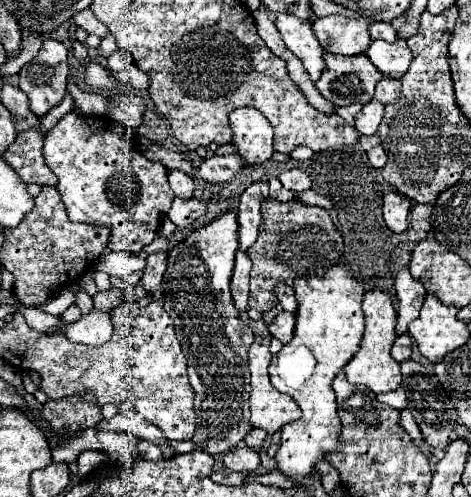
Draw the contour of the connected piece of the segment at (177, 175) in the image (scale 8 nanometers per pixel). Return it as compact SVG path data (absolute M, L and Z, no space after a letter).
M168 170L170 176L170 188L174 190L176 196L180 198L192 198L192 190L194 190L194 180L180 170Z

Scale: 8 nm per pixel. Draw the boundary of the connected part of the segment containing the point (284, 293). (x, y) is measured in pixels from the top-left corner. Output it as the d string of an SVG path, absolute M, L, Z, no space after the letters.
M278 284L274 292L276 292L276 296L278 296L278 300L280 300L280 304L282 304L284 310L288 310L288 312L296 312L298 310L298 300L296 300L294 290L290 286Z

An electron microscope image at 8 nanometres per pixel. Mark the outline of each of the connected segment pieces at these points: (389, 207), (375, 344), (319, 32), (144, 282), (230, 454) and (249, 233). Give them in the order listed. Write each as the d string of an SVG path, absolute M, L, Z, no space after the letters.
M400 192L384 194L384 220L392 232L404 232L408 226L410 200Z
M372 290L364 294L362 300L362 310L364 310L364 320L366 320L366 332L362 338L362 346L358 354L344 366L346 378L352 384L364 384L376 394L384 394L390 390L396 390L402 382L400 376L400 364L390 356L390 348L396 338L396 310L392 306L392 300L386 292L382 290Z
M328 16L316 18L312 24L316 38L320 40L322 48L332 54L342 56L356 56L366 52L370 46L370 32L366 20L350 20L344 16Z
M156 252L156 254L150 254L146 258L146 268L142 272L142 278L140 278L140 286L152 294L160 282L162 282L162 276L164 276L164 270L166 270L166 252Z
M236 446L226 452L224 464L226 464L226 468L230 468L234 472L250 474L260 468L260 456L256 450L248 448L248 446Z
M254 182L248 186L238 204L238 234L240 234L240 250L246 252L258 238L258 224L260 224L260 204L268 198L268 184Z

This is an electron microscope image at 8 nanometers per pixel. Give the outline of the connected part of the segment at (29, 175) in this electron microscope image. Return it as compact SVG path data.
M40 126L28 128L18 134L14 144L2 154L2 160L8 162L14 172L26 182L34 182L40 186L54 186L56 184L56 174L48 170L44 158L42 158L42 142L44 142L44 132Z

